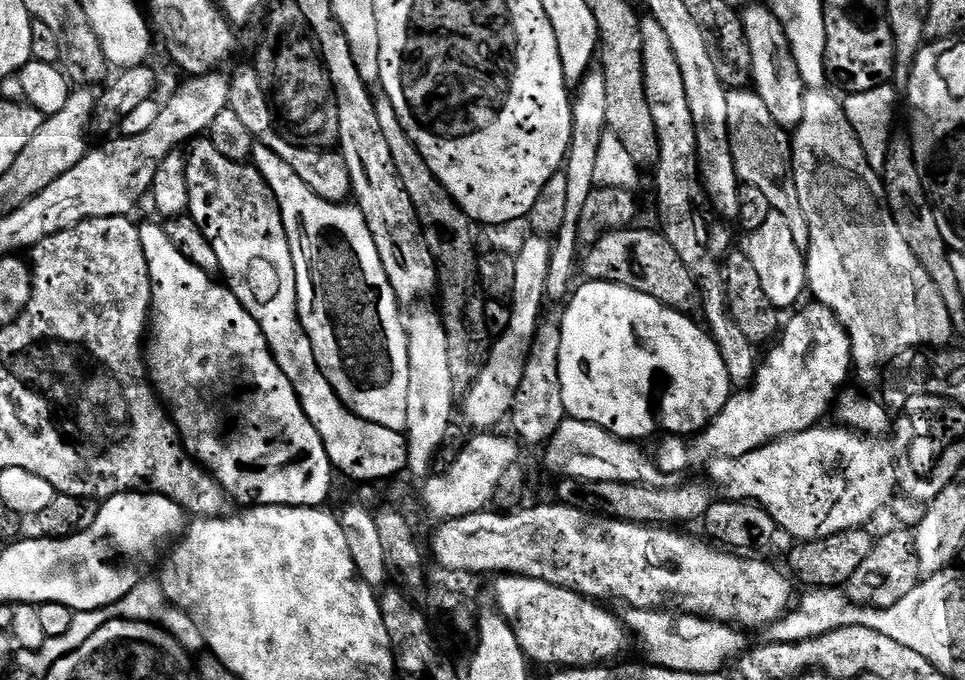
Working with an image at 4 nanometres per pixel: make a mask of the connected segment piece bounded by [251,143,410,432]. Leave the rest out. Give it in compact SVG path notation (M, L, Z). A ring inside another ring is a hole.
M253 143L251 163L276 195L282 222L286 226L286 238L290 242L290 254L294 258L298 314L310 338L310 346L314 346L314 358L322 374L326 374L338 398L354 414L363 420L378 422L378 426L390 426L390 430L404 432L406 394L410 391L408 330L405 317L400 317L402 305L390 286L390 278L386 278L386 270L382 270L378 246L374 246L366 218L362 218L355 203L335 204L314 194L314 190L310 190L306 182L302 182L286 162L282 162L282 158L266 146Z

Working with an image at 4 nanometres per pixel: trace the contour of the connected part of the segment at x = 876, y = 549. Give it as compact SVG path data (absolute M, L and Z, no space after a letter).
M896 526L893 532L886 533L881 540L879 537L873 543L866 562L862 562L862 566L858 566L848 580L846 591L854 603L864 608L889 608L894 606L894 602L902 602L902 598L906 598L906 594L910 594L910 590L914 590L921 579L915 535Z

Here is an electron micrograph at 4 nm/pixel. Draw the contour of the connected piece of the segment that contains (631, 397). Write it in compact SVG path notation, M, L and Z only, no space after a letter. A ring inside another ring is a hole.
M601 280L581 285L580 289L576 288L571 293L566 304L568 309L564 316L559 317L562 344L558 350L558 378L562 382L565 413L573 420L602 426L622 440L637 441L638 426L630 414L632 408L646 407L648 395L652 392L650 385L640 384L644 380L640 372L661 372L664 376L684 376L681 380L670 381L660 400L660 424L665 428L663 431L685 438L691 437L691 432L703 432L734 395L730 374L726 374L726 362L722 362L722 354L718 354L718 346L707 331L699 323L696 325L691 315L662 306L662 302L650 298L650 294L638 294L638 290ZM624 372L636 372L632 376L636 384L624 384Z

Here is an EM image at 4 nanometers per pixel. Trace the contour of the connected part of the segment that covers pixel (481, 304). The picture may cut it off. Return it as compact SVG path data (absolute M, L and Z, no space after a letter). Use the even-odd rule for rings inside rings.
M380 94L375 97L374 101L378 122L382 125L382 134L386 137L386 142L390 146L390 155L394 157L394 170L398 170L398 178L402 178L402 186L406 186L406 194L410 194L410 202L414 206L416 217L420 223L420 231L424 234L424 241L430 250L430 254L436 260L438 297L440 296L438 311L444 322L446 342L450 346L452 394L453 397L460 398L463 397L464 393L472 389L472 383L478 378L478 374L483 368L484 361L490 351L490 335L487 330L486 314L484 313L486 296L480 286L478 251L476 252L476 246L472 242L474 224L454 202L452 195L444 189L442 182L438 182L438 178L430 170L430 166L426 166L426 158L422 158L422 154L418 150L418 146L414 146L410 134L406 134L406 130L398 122L398 116L390 102L390 98Z

